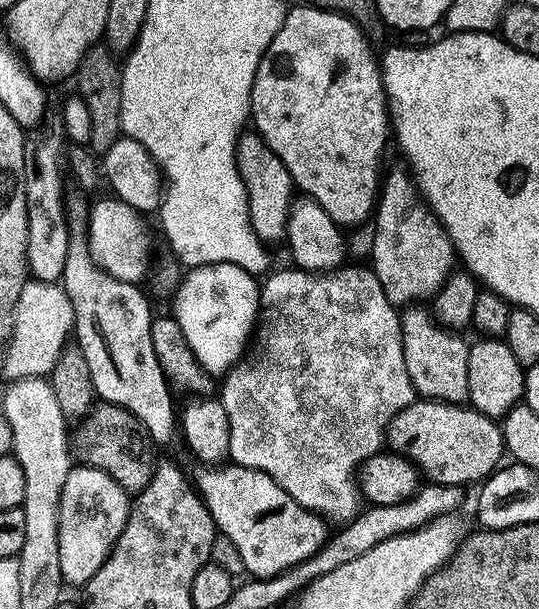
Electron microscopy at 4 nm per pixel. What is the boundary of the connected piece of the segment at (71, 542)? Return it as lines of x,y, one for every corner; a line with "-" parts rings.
81,464
73,465
66,476
57,506
57,542
61,576
69,587
83,588
90,576
102,568
122,534
130,505
130,494
124,491
123,484
121,479
114,479
96,467

